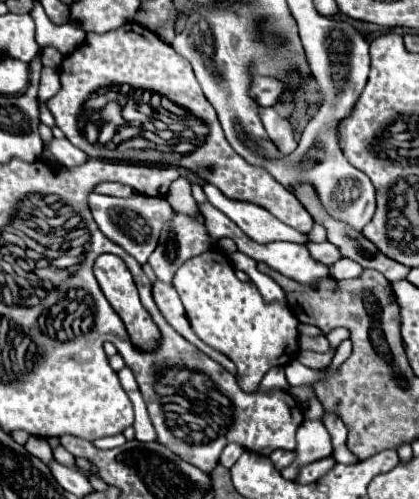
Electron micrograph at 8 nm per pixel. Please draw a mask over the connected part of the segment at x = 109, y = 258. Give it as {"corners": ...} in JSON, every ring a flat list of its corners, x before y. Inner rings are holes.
{"corners":[[102,254,96,258,96,264,94,264,94,276,106,296,106,300,114,306,116,314,122,318,126,330,128,330,128,336,130,336,130,342,136,346,136,350,140,352,154,352,162,334,158,330,158,326,152,322,150,314,144,310,144,306,140,304,140,298,138,298,138,290,134,286,134,280,132,280,132,274,130,270,126,268,124,260,114,256,114,254]]}

